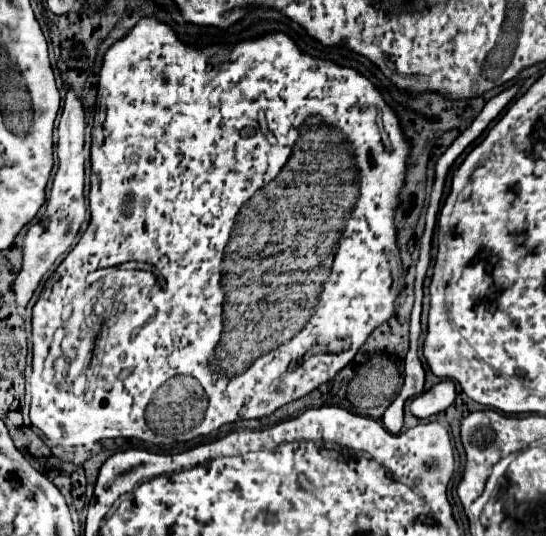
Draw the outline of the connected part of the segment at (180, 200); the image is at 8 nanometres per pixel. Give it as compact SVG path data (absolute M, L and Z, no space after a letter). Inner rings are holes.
M142 18L130 34L118 40L104 56L94 114L94 128L98 126L102 128L104 142L98 146L94 134L92 186L88 194L92 220L80 242L60 266L80 266L78 274L116 266L116 274L112 274L112 302L96 298L88 302L92 312L78 312L86 318L78 324L72 344L72 350L78 354L78 366L70 372L70 366L66 364L66 378L54 378L54 384L42 380L52 332L34 332L30 420L52 442L61 446L82 446L106 438L138 438L156 444L156 434L146 426L144 410L154 410L154 414L178 410L178 406L182 406L182 394L190 390L190 386L178 386L178 378L186 378L186 374L194 374L190 378L198 378L198 382L206 386L206 392L202 390L202 394L206 394L210 402L204 420L198 424L198 410L186 406L186 410L178 410L178 426L166 426L166 422L162 422L162 426L158 426L158 436L174 436L184 442L184 434L194 426L196 438L236 420L270 416L280 406L298 400L332 380L356 356L372 330L394 314L398 290L392 290L394 276L388 258L396 250L394 210L400 202L398 196L404 184L410 144L382 94L356 70L302 54L282 32L240 42L220 56L210 54L208 48L198 50L182 44L176 34L156 18ZM312 118L320 118L322 124L338 128L342 140L350 144L350 154L354 156L358 170L360 196L342 230L330 276L322 286L320 302L308 324L290 342L256 360L244 374L234 378L222 376L208 368L208 360L220 338L224 306L220 264L234 218L260 186L266 186L278 176L300 136L300 126L308 124ZM378 118L382 120L384 130L374 122ZM126 262L146 266L124 268L122 264Z

